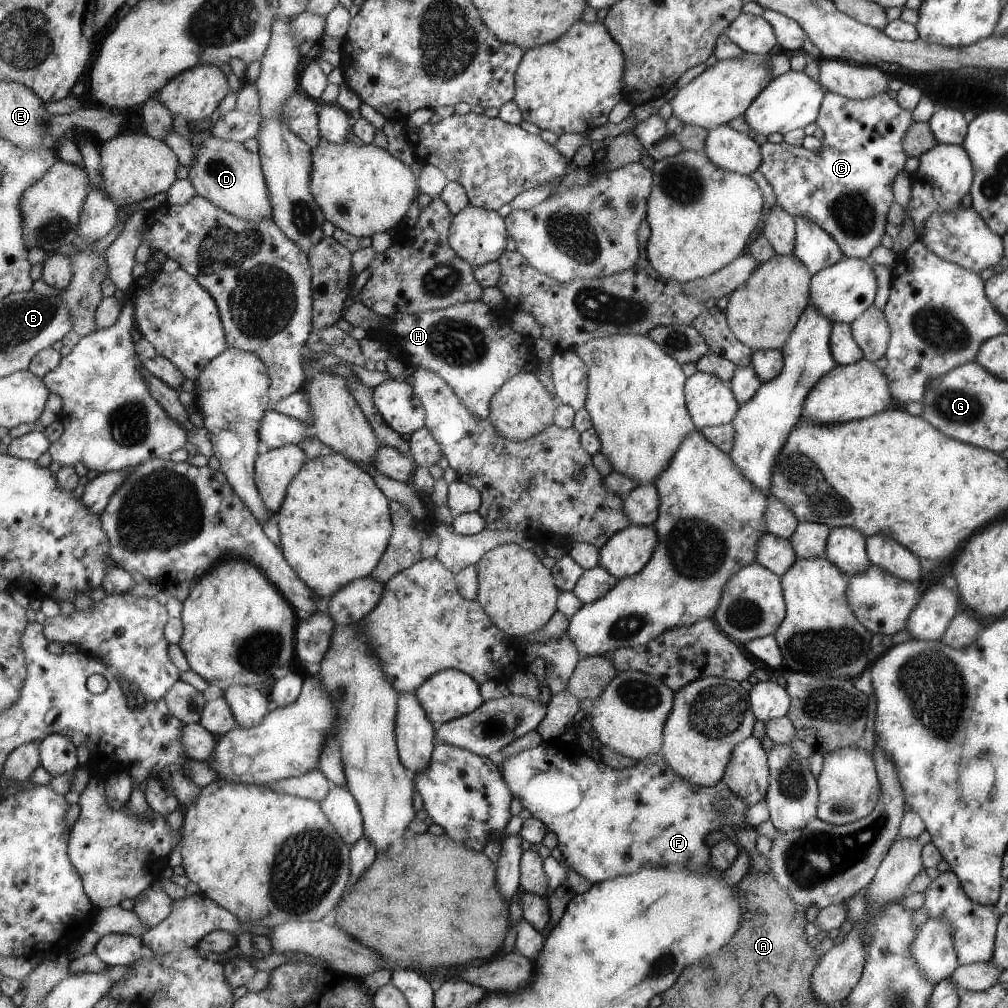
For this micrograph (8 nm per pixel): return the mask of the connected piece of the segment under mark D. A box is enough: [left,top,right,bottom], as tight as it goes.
[187,133,273,221]

